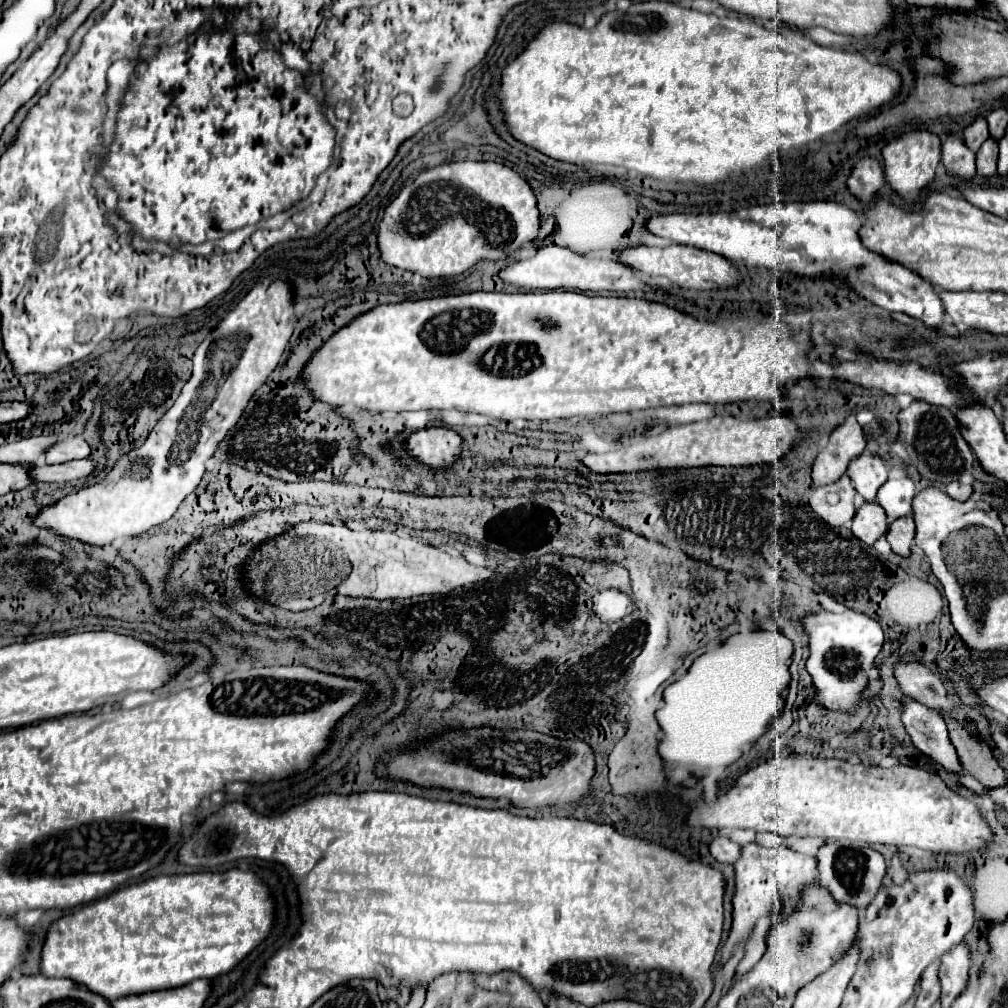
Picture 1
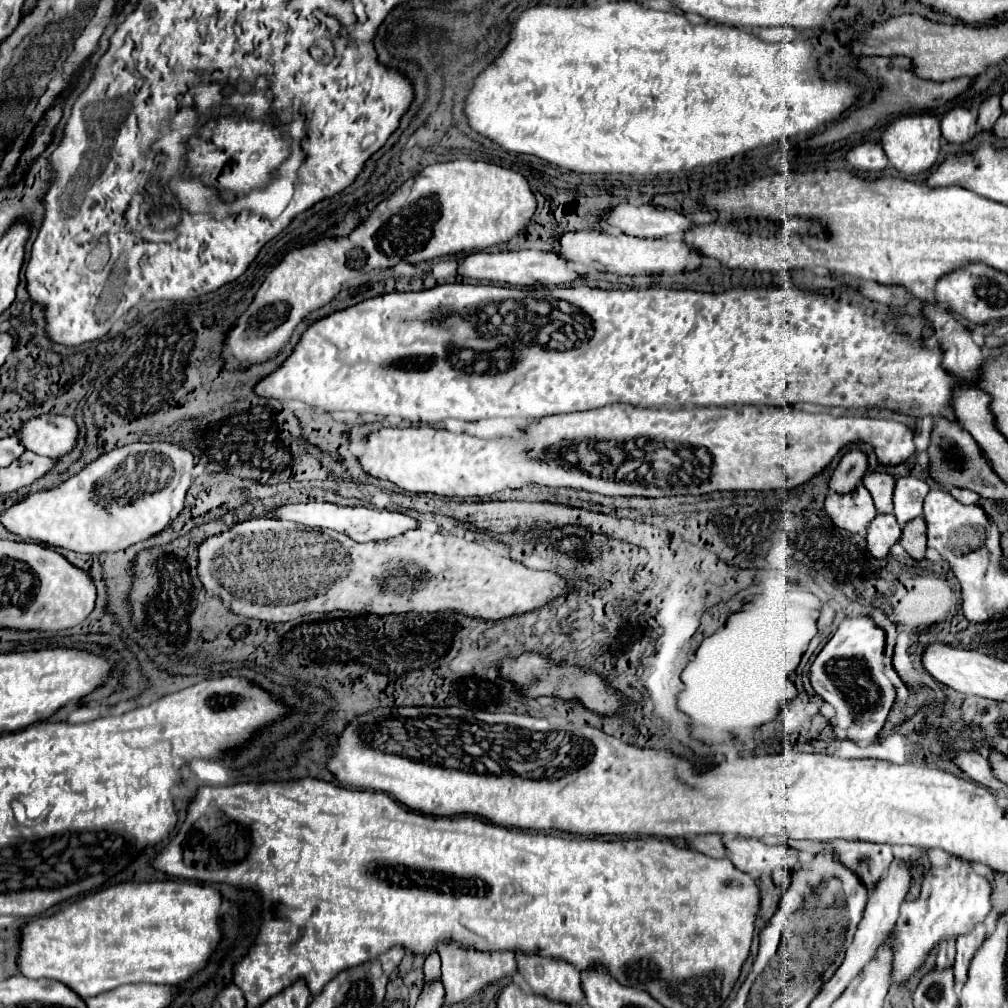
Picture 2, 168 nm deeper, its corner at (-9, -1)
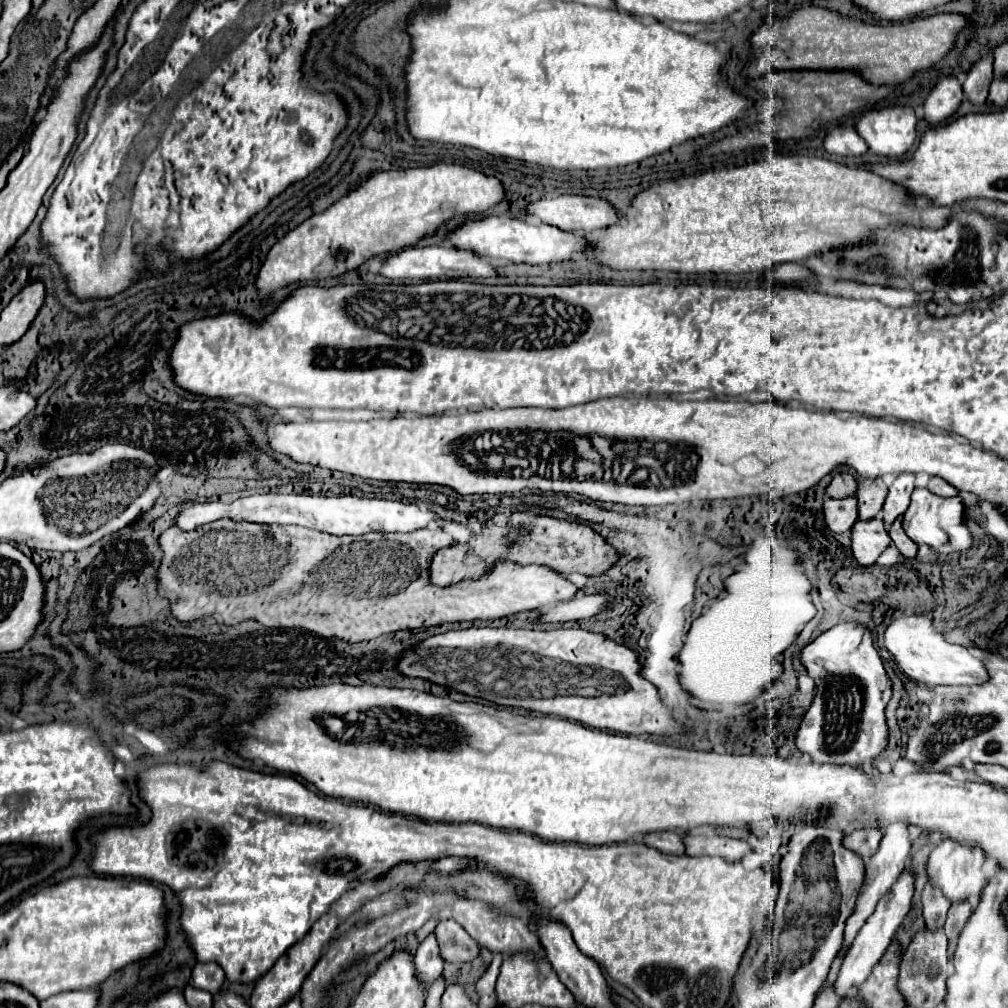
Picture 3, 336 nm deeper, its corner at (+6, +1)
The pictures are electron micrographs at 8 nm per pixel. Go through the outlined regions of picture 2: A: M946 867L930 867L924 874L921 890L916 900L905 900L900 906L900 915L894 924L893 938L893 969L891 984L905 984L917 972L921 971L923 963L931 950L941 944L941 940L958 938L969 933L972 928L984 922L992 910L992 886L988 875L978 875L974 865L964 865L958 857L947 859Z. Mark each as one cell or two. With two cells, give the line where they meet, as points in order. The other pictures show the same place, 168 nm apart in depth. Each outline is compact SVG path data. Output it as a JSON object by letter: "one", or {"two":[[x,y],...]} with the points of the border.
{"A":"one"}

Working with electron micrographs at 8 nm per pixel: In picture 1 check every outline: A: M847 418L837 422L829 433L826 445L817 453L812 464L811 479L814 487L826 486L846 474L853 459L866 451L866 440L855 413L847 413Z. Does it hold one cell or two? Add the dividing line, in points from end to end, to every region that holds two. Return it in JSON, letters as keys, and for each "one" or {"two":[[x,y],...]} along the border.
{"A":"one"}

